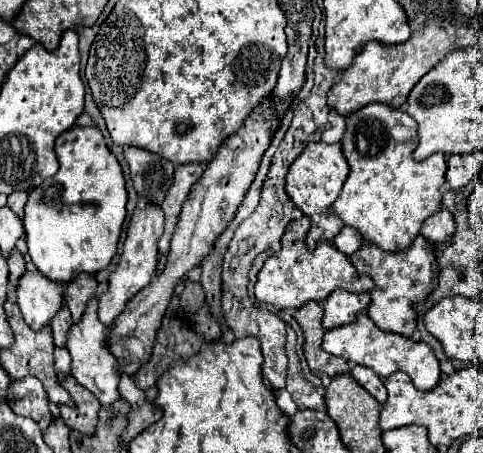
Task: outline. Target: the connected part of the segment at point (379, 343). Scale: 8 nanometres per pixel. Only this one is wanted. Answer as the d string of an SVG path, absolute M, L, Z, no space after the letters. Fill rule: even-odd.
M360 312L360 316L356 316L356 322L328 330L324 334L322 348L328 354L342 356L344 360L352 360L352 362L360 364L360 366L354 366L354 370L350 374L380 404L384 404L384 400L386 400L386 388L384 388L384 384L382 384L380 378L388 378L396 370L406 372L412 378L412 382L414 382L414 386L418 390L432 390L438 384L438 380L440 380L438 360L436 360L436 356L434 356L434 352L432 352L432 348L428 344L414 342L414 340L410 340L410 338L406 338L402 334L396 334L396 332L384 332L372 320L368 320L368 316L364 312ZM368 368L372 368L378 376L372 370L368 370Z

